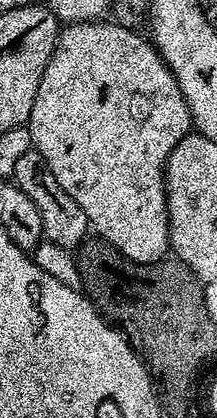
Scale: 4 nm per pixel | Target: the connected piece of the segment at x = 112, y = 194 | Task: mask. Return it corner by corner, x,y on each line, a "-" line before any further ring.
112,19
66,24
58,32
57,46
47,63
47,71
43,71
43,79
39,79
39,91
35,95
35,107
31,107
27,128
33,140
33,148
39,151
39,155
43,155
43,159
47,159
51,175
59,179
59,187
63,187
63,191
67,191
67,195
71,195
71,199
75,199
75,203
79,203
79,207
83,207
83,211
89,216
92,232
101,240
114,245
127,259
150,265
162,260
170,252
169,212
165,210
165,161
171,155
171,151
175,151
179,139
183,139
193,129
193,116
175,75
153,46
152,40
148,36
140,35
138,30
121,27

